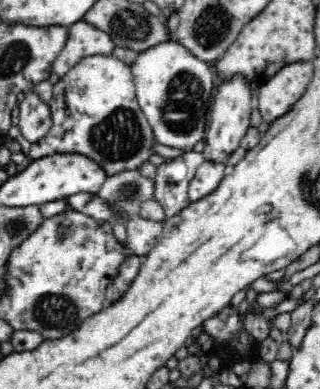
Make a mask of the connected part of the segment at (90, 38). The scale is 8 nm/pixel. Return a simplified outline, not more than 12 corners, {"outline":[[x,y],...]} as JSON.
{"outline":[[78,21],[52,63],[64,77],[84,57],[111,56],[108,33]]}

